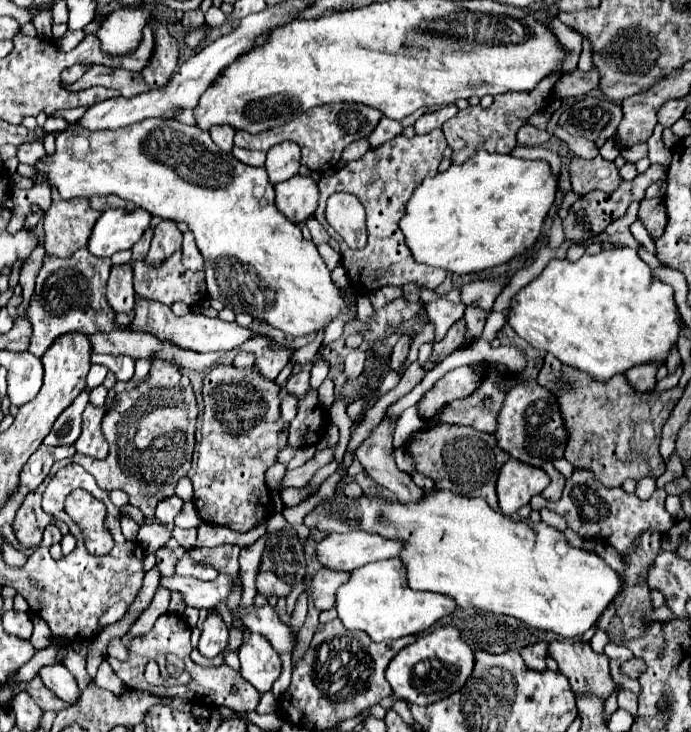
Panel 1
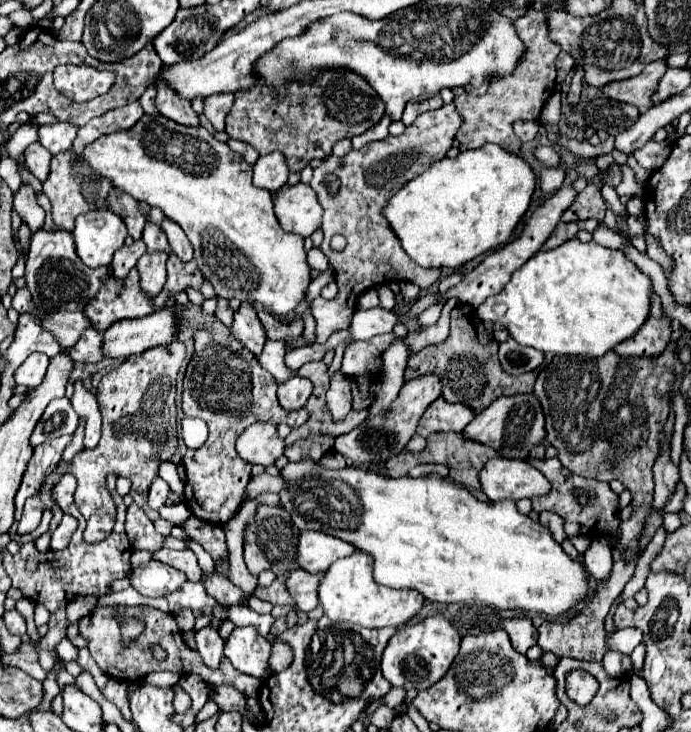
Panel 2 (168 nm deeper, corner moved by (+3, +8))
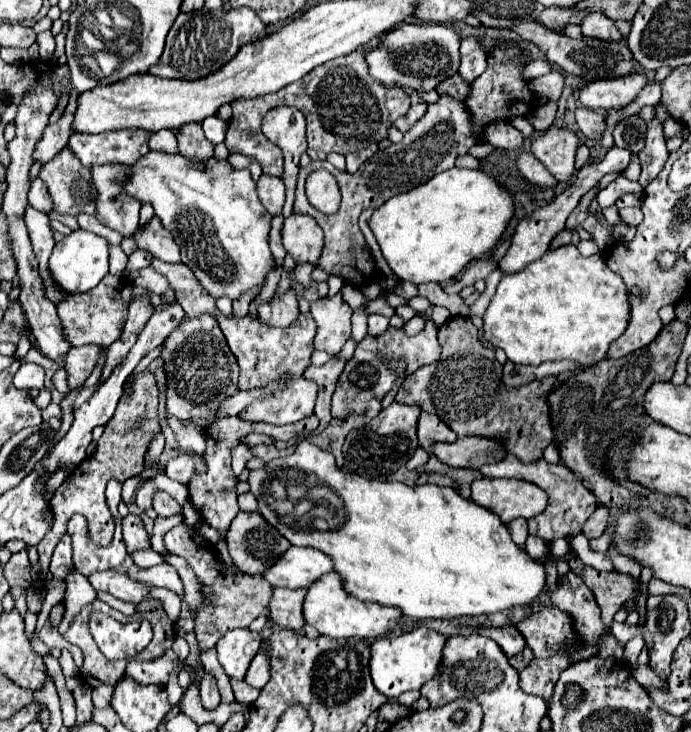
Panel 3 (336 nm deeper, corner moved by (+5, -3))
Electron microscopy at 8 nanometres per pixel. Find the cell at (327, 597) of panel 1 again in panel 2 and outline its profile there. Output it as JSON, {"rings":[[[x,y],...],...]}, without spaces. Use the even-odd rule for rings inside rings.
{"rings":[[[295,569],[291,571],[291,575],[285,581],[285,587],[289,591],[289,595],[295,599],[295,605],[299,611],[309,613],[311,609],[315,609],[319,605],[317,599],[317,587],[319,581],[323,579],[323,573],[307,573],[303,569]]]}

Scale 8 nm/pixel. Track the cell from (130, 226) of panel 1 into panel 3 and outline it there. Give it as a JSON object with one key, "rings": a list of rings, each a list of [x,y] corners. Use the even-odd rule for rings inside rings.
{"rings":[[[83,228],[73,230],[53,248],[51,274],[55,276],[55,282],[61,288],[67,288],[67,292],[71,292],[71,294],[87,292],[87,290],[95,288],[109,274],[109,248],[111,248],[111,244],[103,236],[87,232]]]}

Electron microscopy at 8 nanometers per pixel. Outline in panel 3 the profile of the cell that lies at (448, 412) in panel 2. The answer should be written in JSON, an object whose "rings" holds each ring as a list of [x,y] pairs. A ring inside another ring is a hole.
{"rings":[[[421,412],[419,416],[419,446],[423,446],[425,450],[429,450],[433,444],[437,442],[455,442],[457,434],[447,428],[447,424],[443,424],[443,420],[439,420],[435,414],[427,414]]]}

